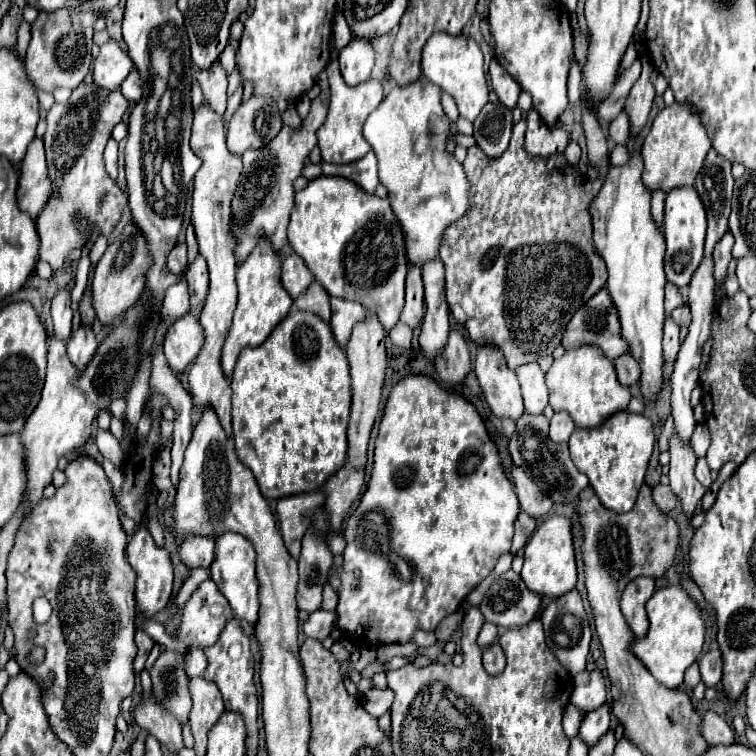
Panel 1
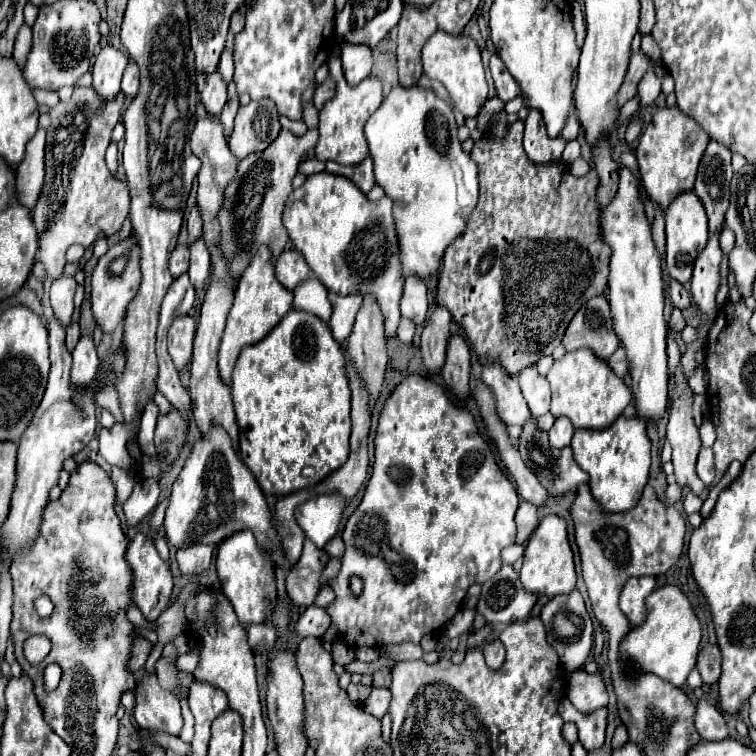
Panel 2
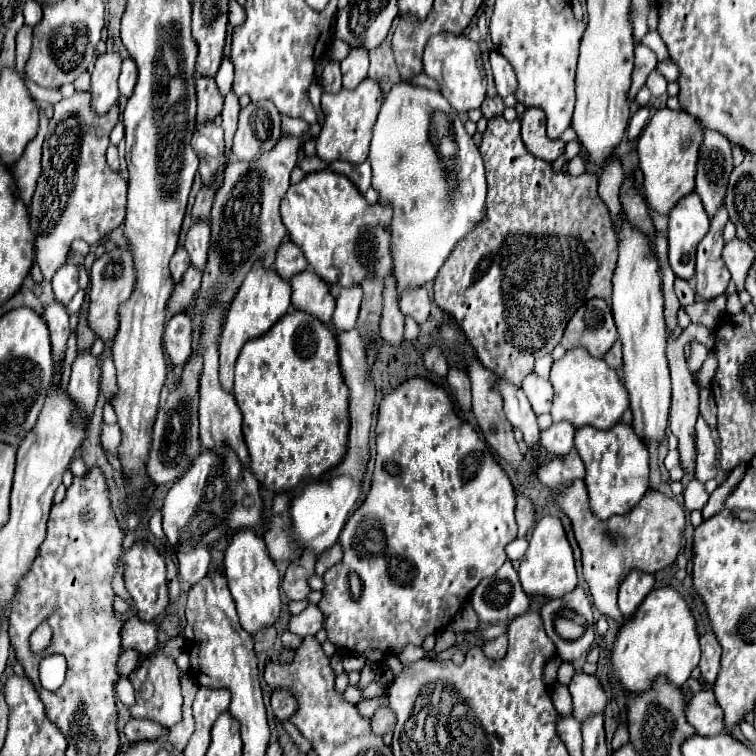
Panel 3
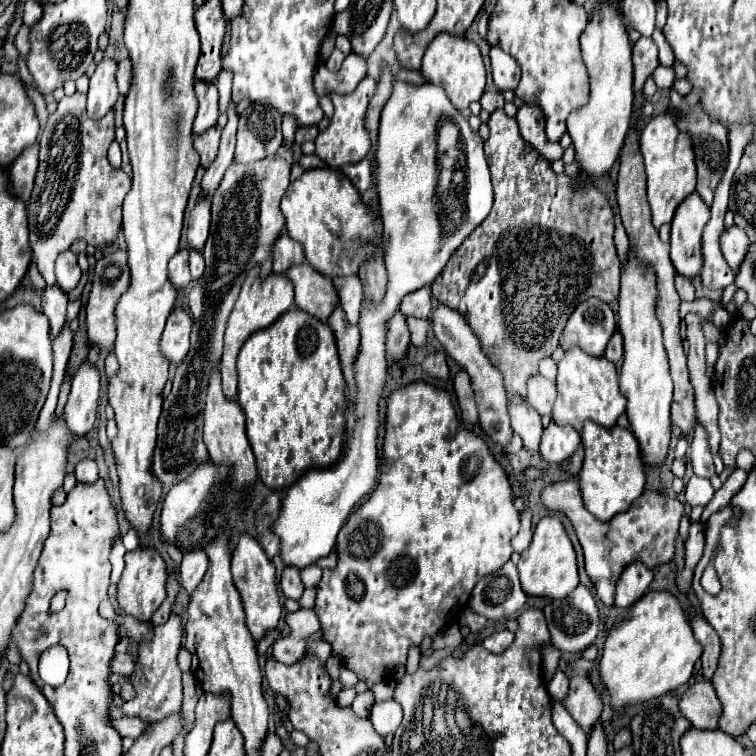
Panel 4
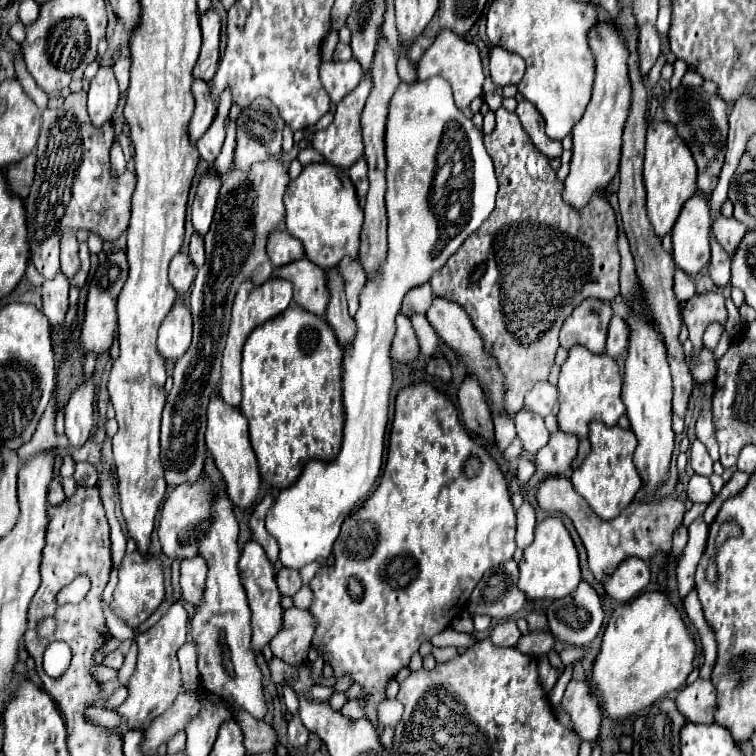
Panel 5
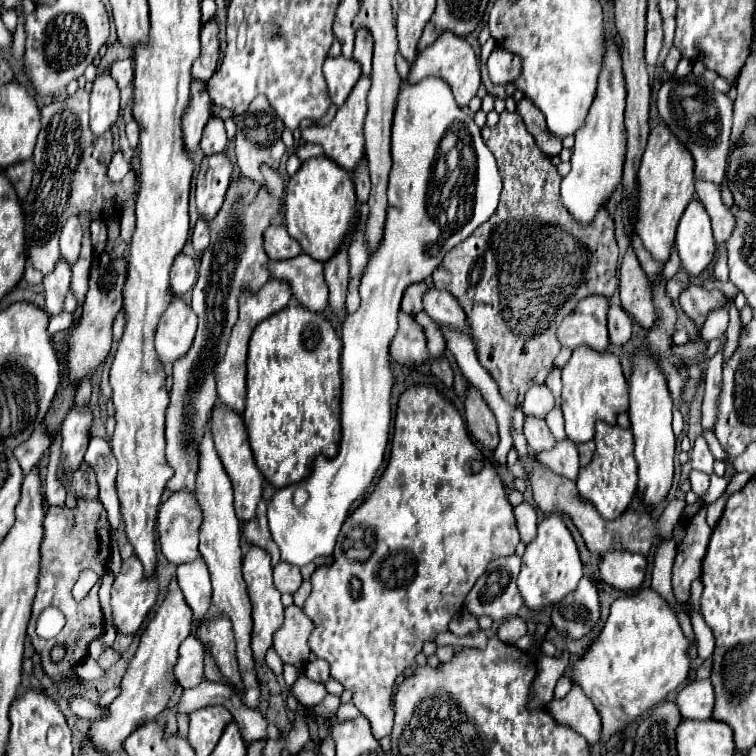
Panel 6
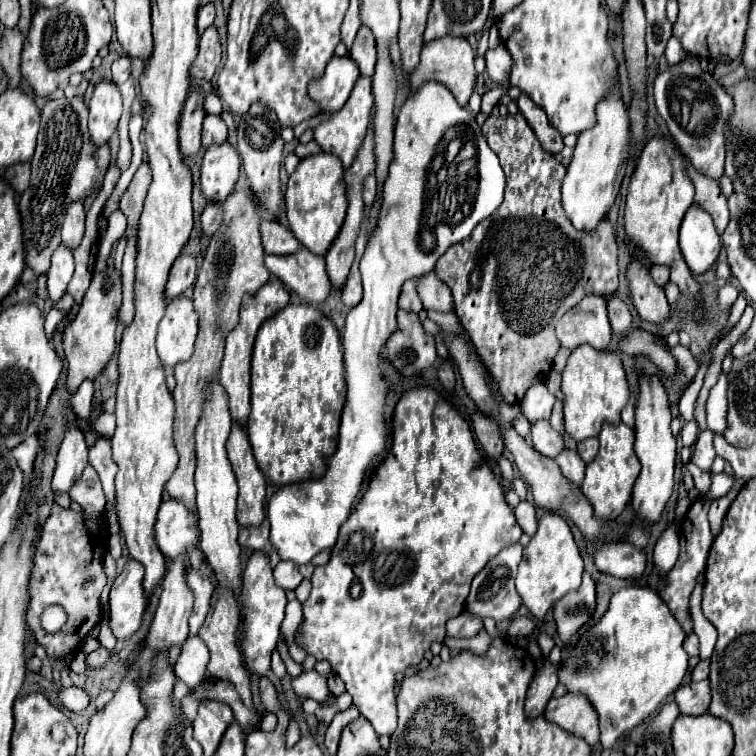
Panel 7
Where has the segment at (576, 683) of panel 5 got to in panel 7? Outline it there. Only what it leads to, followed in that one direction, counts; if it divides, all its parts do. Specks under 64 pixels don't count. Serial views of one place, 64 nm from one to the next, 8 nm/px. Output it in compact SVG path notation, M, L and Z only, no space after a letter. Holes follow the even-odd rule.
M568 692L562 698L552 698L546 706L544 716L560 728L582 736L590 746L598 742L598 716L586 696Z

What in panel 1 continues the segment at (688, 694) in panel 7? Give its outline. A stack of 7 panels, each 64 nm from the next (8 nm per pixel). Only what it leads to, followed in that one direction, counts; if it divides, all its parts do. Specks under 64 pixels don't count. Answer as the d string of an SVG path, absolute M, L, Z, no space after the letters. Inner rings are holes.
M712 710L706 712L706 716L702 718L702 736L710 746L734 744L734 728L730 724L726 724L724 718Z

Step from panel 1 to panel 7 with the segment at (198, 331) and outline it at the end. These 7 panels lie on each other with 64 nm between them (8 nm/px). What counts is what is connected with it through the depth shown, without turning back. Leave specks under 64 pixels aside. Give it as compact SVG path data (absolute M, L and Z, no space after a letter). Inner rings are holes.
M178 296L166 306L166 314L158 326L156 350L164 366L174 366L192 356L194 340L198 332L198 316L192 308L192 300Z

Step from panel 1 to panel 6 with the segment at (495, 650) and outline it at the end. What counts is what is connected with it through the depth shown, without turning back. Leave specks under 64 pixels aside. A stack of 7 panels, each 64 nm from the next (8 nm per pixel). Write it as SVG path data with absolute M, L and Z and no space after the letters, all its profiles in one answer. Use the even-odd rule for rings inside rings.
M508 618L498 628L498 640L504 644L516 644L526 634L526 622L522 618Z

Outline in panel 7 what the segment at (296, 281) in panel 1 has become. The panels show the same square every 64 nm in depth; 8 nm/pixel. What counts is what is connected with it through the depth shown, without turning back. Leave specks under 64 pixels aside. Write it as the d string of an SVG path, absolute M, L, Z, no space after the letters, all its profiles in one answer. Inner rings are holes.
M264 220L260 232L262 232L262 246L266 254L288 256L300 248L300 242L294 238L294 234L276 220Z

